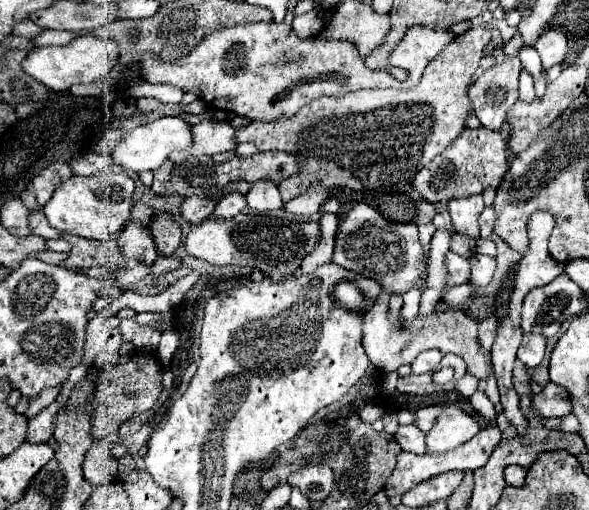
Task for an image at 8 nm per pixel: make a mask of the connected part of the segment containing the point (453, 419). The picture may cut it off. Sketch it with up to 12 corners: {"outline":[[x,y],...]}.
{"outline":[[444,406],[426,434],[428,452],[448,452],[480,430],[462,408]]}

